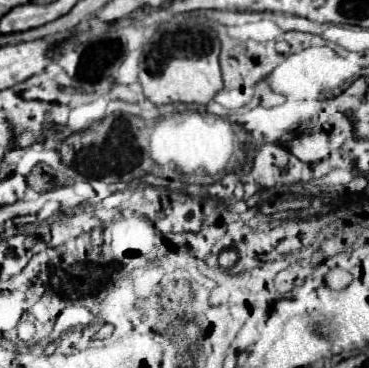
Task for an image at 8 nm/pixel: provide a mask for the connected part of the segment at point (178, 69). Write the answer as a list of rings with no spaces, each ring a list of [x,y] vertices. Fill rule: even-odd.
[[[219,55],[171,57],[159,73],[151,73],[143,65],[141,71],[139,71],[139,83],[143,87],[145,97],[153,105],[169,105],[169,103],[207,105],[223,89],[223,79],[221,79],[221,69],[219,69]]]

